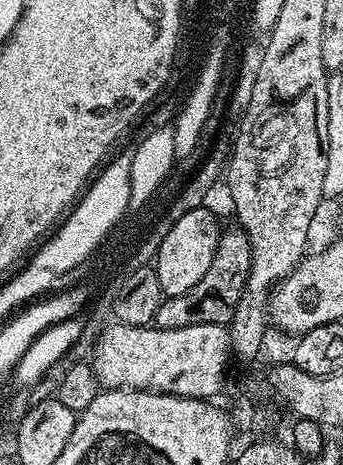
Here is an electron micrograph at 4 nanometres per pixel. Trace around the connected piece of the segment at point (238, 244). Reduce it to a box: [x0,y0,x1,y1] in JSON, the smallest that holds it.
[155,226,250,330]

